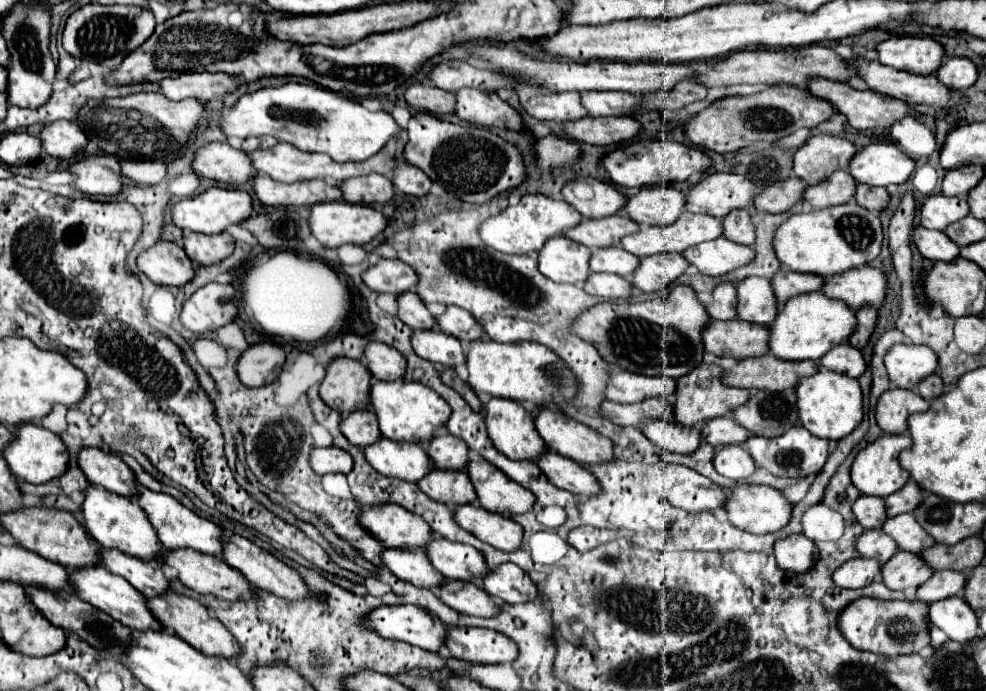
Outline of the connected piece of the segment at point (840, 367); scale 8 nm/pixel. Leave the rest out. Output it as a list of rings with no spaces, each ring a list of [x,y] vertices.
[[[840,343],[836,347],[832,347],[822,359],[820,365],[836,371],[836,373],[844,373],[848,377],[860,377],[866,369],[866,361],[862,357],[862,353],[858,349],[854,349],[848,343]]]

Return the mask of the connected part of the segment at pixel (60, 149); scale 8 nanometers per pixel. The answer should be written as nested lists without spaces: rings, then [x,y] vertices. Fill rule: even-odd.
[[[72,121],[46,123],[46,127],[40,131],[40,141],[46,153],[56,159],[70,159],[80,155],[88,143],[82,129]]]

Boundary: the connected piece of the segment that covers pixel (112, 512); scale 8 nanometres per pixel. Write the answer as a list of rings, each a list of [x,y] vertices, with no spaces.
[[[88,485],[84,491],[84,503],[80,505],[80,523],[86,527],[88,535],[96,539],[106,549],[120,549],[128,555],[154,561],[164,549],[158,547],[156,533],[142,509],[134,505],[132,499],[114,495],[98,485]]]

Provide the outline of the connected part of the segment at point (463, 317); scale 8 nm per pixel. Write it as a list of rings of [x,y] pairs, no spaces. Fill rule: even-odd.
[[[448,305],[446,313],[436,317],[436,323],[438,323],[438,329],[442,333],[454,335],[464,345],[474,341],[474,339],[480,339],[482,333],[484,333],[482,325],[472,317],[472,313],[468,313],[466,309],[454,307],[454,305]]]

